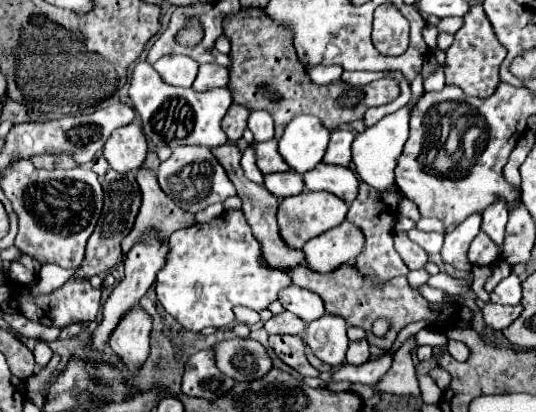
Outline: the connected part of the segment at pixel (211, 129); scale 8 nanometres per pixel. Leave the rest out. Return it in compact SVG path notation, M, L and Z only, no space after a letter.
M141 61L135 65L129 83L129 99L133 109L141 117L143 131L157 147L179 147L179 145L205 145L209 149L225 145L229 139L221 129L221 119L231 105L231 93L227 87L213 91L195 91L191 87L173 87L167 85L161 75L147 63Z

